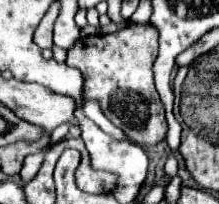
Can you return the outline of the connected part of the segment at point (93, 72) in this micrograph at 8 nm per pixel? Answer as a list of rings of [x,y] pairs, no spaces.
[[[131,25],[111,35],[81,37],[67,51],[65,61],[83,73],[83,99],[95,99],[103,115],[137,145],[157,145],[167,137],[165,107],[153,85],[157,37],[159,33],[151,25]]]

